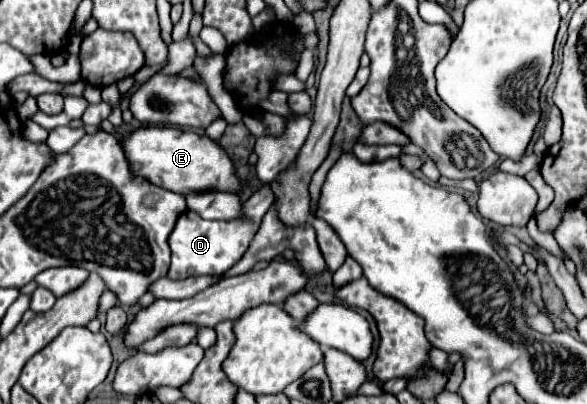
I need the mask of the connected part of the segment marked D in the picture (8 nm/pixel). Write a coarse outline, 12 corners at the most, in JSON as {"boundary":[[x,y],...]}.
{"boundary":[[262,185],[242,217],[180,215],[168,243],[170,279],[222,275],[236,265],[272,207]]}

